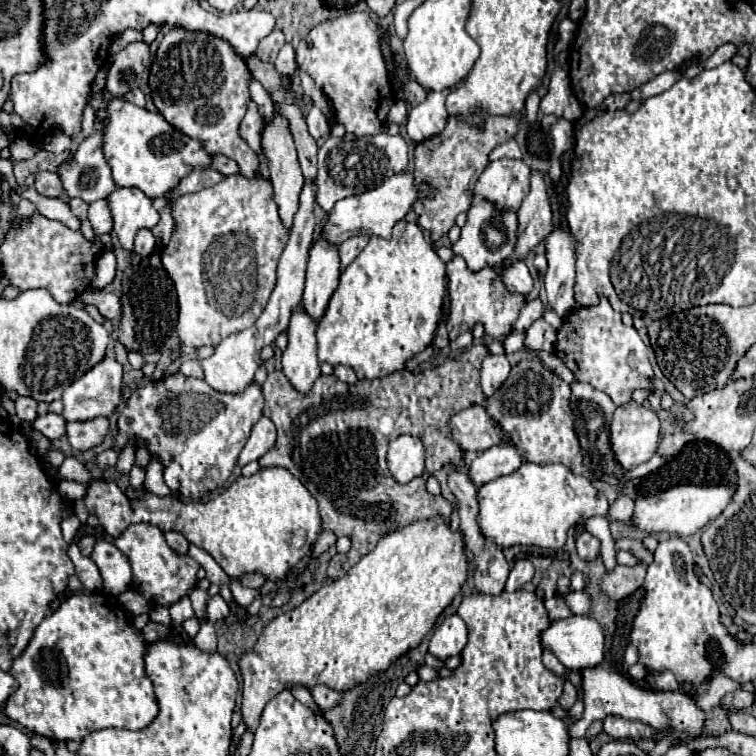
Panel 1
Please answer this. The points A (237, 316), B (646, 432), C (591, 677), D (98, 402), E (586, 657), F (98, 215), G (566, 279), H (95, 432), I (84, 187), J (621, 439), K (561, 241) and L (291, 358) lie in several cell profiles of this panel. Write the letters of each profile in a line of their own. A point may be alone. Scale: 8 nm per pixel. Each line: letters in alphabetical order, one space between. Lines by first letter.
A
B J
C
D
E
F
G K
H
I
L

